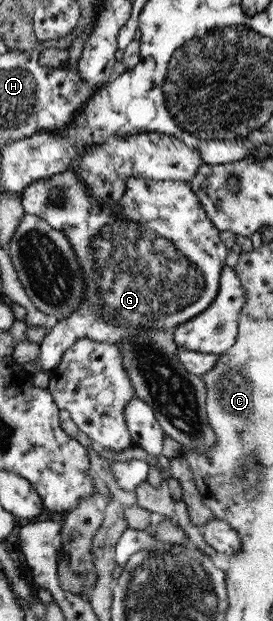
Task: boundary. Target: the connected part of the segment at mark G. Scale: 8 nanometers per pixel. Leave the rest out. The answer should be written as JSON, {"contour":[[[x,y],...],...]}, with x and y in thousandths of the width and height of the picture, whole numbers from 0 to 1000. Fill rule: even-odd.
{"contour":[[[267,271],[212,279],[183,288],[110,295],[73,312],[92,343],[136,346],[183,366],[234,374],[256,386],[271,409],[289,417],[297,436],[319,449],[319,481],[289,501],[201,517],[194,530],[154,549],[147,559],[147,593],[154,601],[198,596],[227,572],[286,546],[311,541],[363,552],[440,554],[473,546],[487,530],[593,530],[630,533],[744,504],[784,486],[806,470],[810,438],[828,428],[842,406],[806,385],[806,372],[762,353],[696,293],[564,291],[557,288],[469,288],[469,300],[447,322],[425,330],[359,327],[330,317],[322,301],[278,282]],[[190,308],[234,308],[242,320],[205,325]]]}

